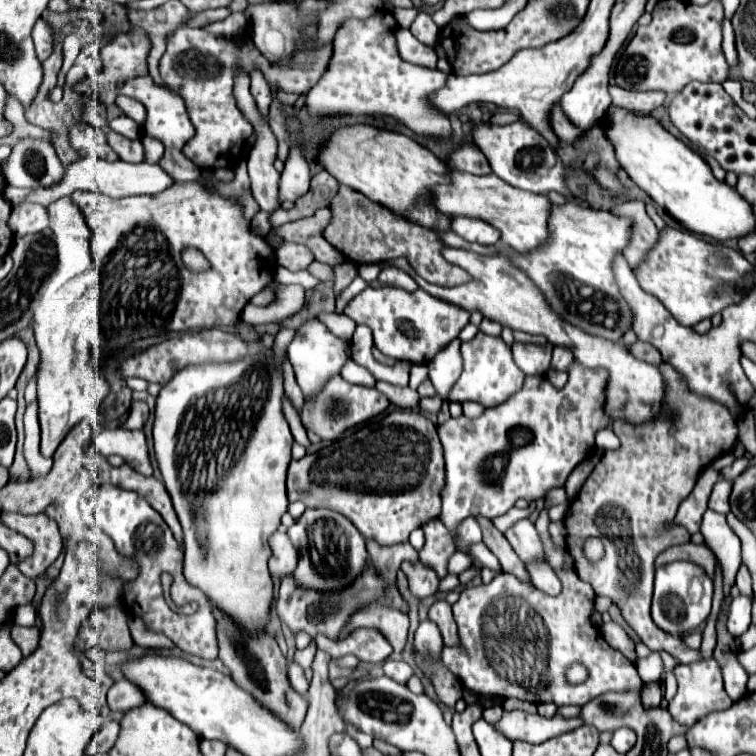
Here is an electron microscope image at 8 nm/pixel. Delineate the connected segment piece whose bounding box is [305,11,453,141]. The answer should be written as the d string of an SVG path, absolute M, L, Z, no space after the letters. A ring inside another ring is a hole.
M381 11L365 21L347 21L335 35L333 63L321 77L305 99L307 105L307 125L325 117L349 117L361 113L385 113L397 117L415 135L423 139L443 139L449 141L453 129L443 113L437 113L429 103L427 95L445 85L447 75L439 69L421 69L407 61L401 61L397 45L393 41L395 19L391 13ZM363 45L363 55L361 55Z

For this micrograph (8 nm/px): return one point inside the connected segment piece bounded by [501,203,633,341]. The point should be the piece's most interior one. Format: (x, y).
(574, 268)

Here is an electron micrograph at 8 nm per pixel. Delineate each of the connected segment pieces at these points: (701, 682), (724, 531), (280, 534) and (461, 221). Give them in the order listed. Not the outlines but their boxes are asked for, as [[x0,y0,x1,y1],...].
[[669,657,733,725],[701,509,741,583],[269,531,297,577],[451,217,501,245]]

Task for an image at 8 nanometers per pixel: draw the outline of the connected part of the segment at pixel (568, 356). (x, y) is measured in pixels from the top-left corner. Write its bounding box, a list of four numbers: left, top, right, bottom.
[551,347,573,371]

